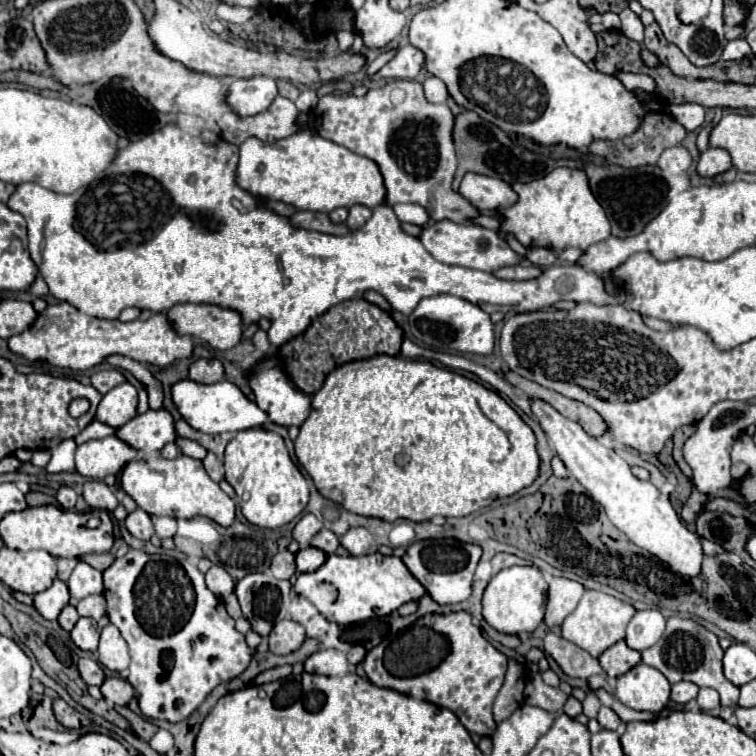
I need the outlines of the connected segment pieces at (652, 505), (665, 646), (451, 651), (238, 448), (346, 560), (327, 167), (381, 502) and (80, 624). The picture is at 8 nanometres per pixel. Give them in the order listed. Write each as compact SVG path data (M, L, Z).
M542 400L532 402L532 412L538 418L542 430L548 436L550 446L566 464L568 472L602 504L610 522L620 528L636 546L648 550L662 562L666 562L676 574L696 578L702 572L704 550L696 532L690 532L680 516L674 512L668 496L654 488L652 482L638 480L630 466L610 448L594 442L580 424L564 418L558 410Z
M668 618L662 638L654 646L650 646L648 650L642 652L642 662L660 670L668 678L670 684L688 680L700 688L702 686L714 688L720 694L722 706L734 708L738 702L738 688L732 682L728 682L724 672L722 672L722 654L724 652L718 646L718 638L712 632L708 632L700 624L696 624L694 620Z
M450 612L426 614L396 636L384 638L366 654L364 672L376 686L392 688L452 710L468 732L492 736L496 730L492 702L504 682L506 664L508 658L484 640L468 612Z
M252 428L238 432L226 446L224 478L236 492L244 518L260 528L278 528L292 522L308 504L308 482L292 462L284 438L272 430Z
M380 552L368 556L338 556L330 554L328 560L316 570L300 574L294 582L294 590L306 596L320 614L336 624L354 624L378 616L388 616L410 600L420 600L426 590L416 582L404 562L396 556L384 556Z
M300 130L276 142L248 138L240 146L236 176L244 190L292 204L298 210L332 212L340 206L350 208L354 204L362 204L366 208L376 208L386 202L384 176L374 160L354 154L352 150L312 134L310 130Z
M386 354L374 356L370 360L348 362L340 368L336 368L332 374L328 374L322 388L312 396L310 416L300 426L300 434L294 440L294 450L298 464L306 470L307 474L310 474L318 492L324 498L334 500L348 512L354 512L360 516L382 518L388 522L396 522L400 518L406 518L412 522L424 522L424 520L430 520L432 516L444 516L444 518L446 516L468 516L484 506L490 506L496 498L516 494L524 486L530 486L534 482L534 478L538 476L538 468L540 468L534 432L530 430L530 426L526 422L522 422L522 418L506 404L506 400L498 392L488 390L486 386L482 386L476 380L470 380L462 374L438 368L430 362L404 360L400 356L386 356Z
M80 618L74 626L74 630L70 632L74 644L80 650L88 650L88 652L96 652L98 648L98 638L100 638L100 628L96 624L96 620L92 618Z

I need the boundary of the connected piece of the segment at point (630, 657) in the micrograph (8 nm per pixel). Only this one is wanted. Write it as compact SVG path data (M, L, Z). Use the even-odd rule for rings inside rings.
M620 640L602 652L598 656L598 662L610 678L616 678L640 662L640 652L628 648L626 642Z

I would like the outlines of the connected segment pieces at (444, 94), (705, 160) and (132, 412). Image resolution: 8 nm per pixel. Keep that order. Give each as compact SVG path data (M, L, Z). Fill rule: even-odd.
M428 76L422 86L424 86L426 98L428 98L430 102L446 102L446 100L450 98L446 84L444 84L440 78L436 78L436 76Z
M708 148L700 154L698 160L698 174L706 178L714 178L716 174L722 174L732 168L732 158L728 150L724 148Z
M124 382L104 394L96 412L96 418L112 428L124 426L134 416L138 416L138 392L130 382Z

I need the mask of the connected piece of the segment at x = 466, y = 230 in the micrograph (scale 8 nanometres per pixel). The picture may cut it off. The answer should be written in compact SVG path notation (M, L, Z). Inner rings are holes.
M440 220L440 222L432 222L432 224L424 226L424 230L420 234L420 242L424 244L424 248L438 262L452 264L452 266L474 268L474 270L484 270L484 272L492 272L492 270L498 270L502 266L518 264L522 260L520 256L516 256L512 252L512 248L508 246L508 242L504 242L502 238L498 238L496 232L486 230L482 226L456 224L452 220Z

